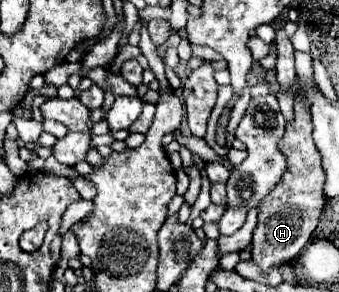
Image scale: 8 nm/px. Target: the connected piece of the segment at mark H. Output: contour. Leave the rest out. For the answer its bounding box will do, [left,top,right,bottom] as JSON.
[253,97,323,271]

